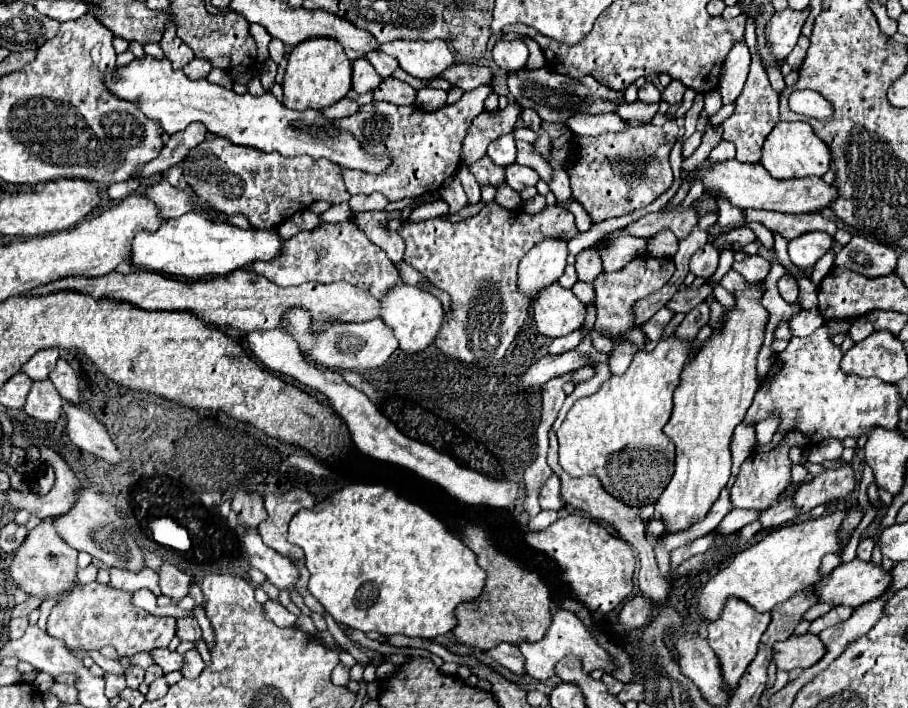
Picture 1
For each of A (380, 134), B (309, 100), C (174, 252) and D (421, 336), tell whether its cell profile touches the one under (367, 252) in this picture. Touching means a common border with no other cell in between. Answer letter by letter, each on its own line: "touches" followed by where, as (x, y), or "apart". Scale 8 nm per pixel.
A: apart
B: apart
C: touches (273, 258)
D: touches (388, 289)

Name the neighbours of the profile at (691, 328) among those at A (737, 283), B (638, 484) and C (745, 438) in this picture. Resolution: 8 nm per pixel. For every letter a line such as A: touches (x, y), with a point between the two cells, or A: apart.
A: apart
B: touches (681, 338)
C: apart

